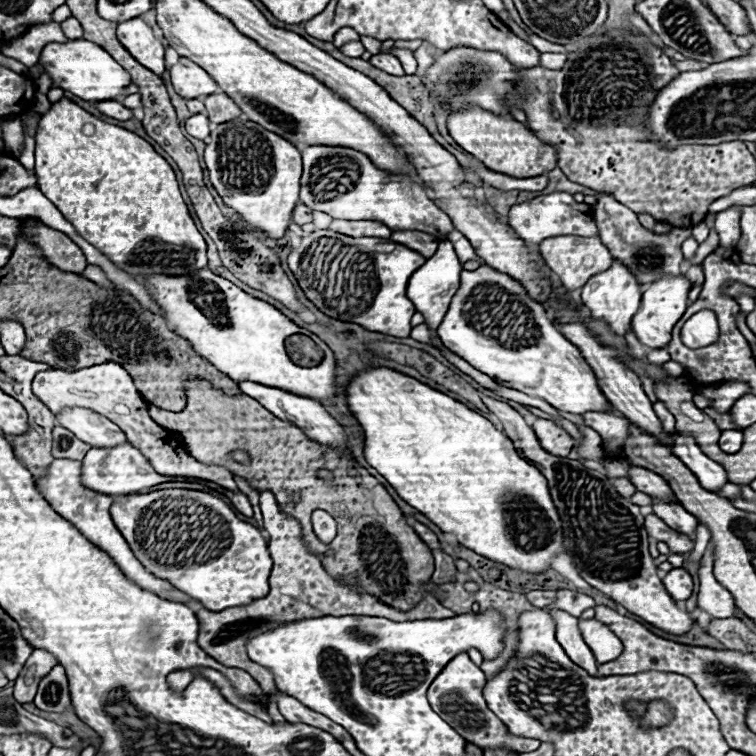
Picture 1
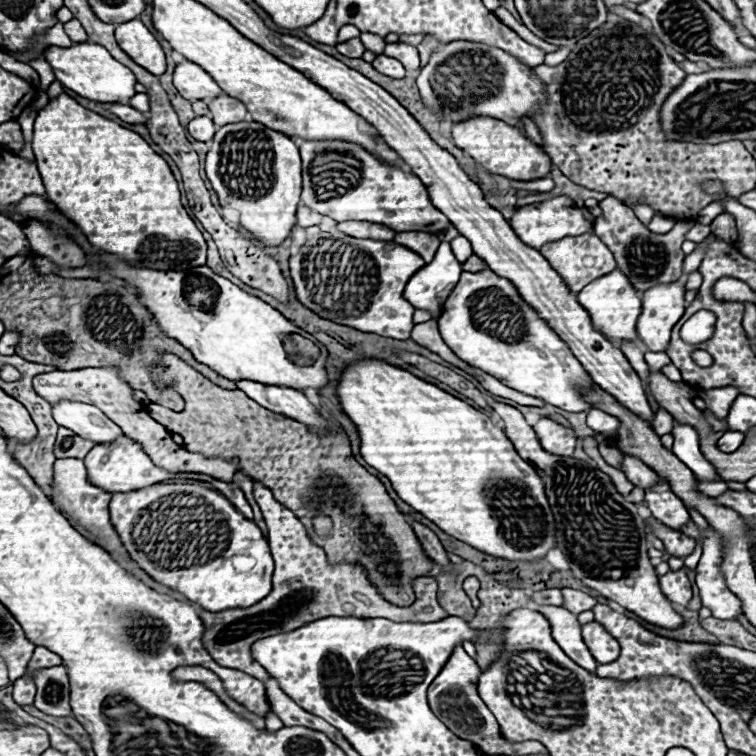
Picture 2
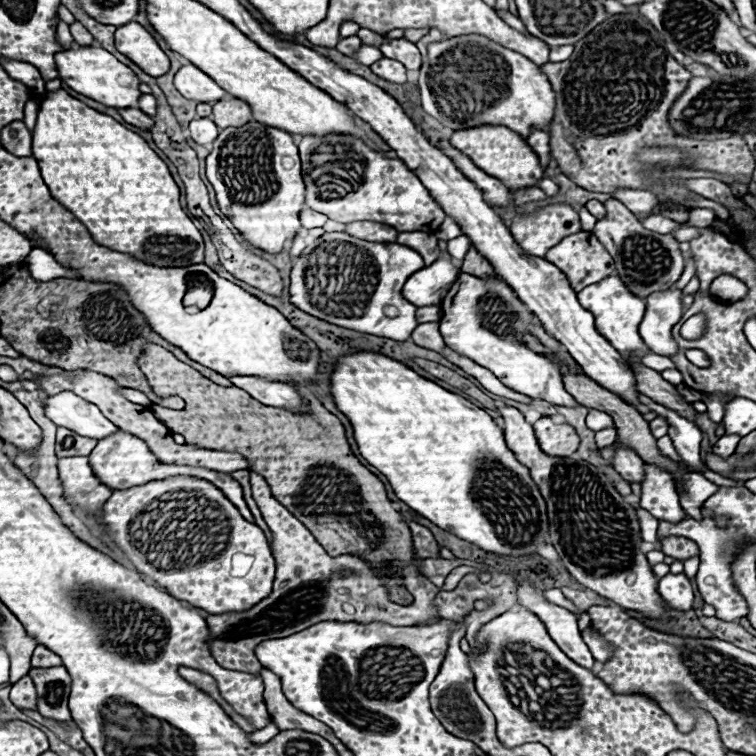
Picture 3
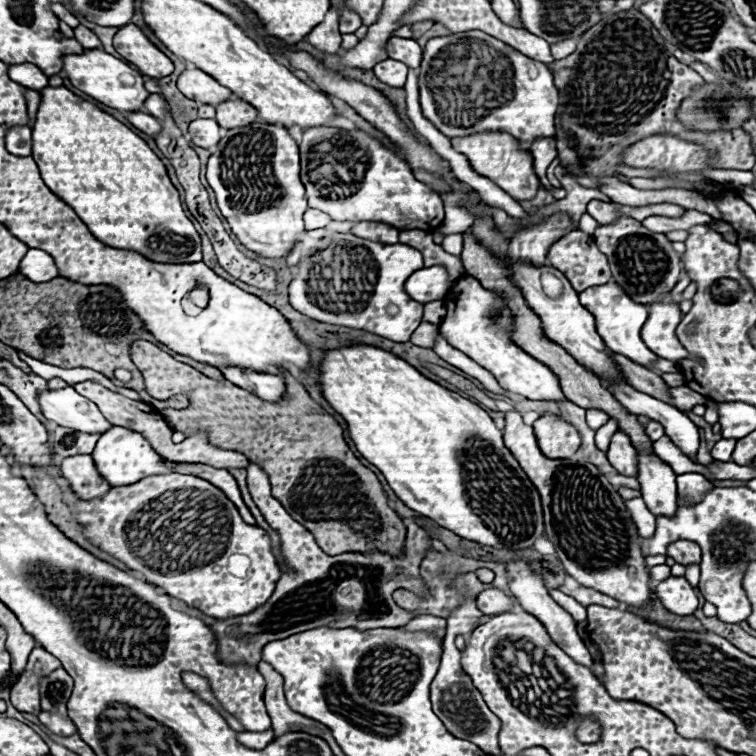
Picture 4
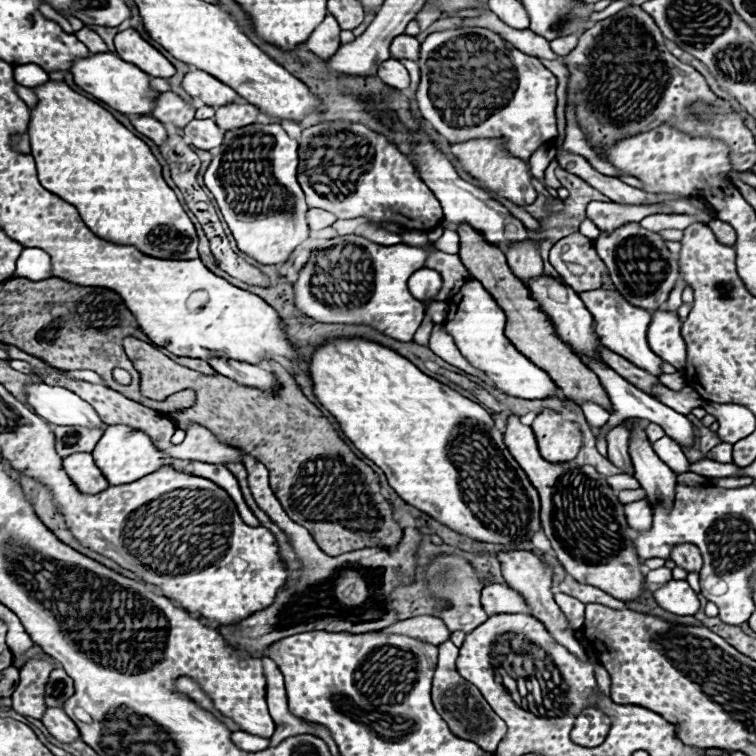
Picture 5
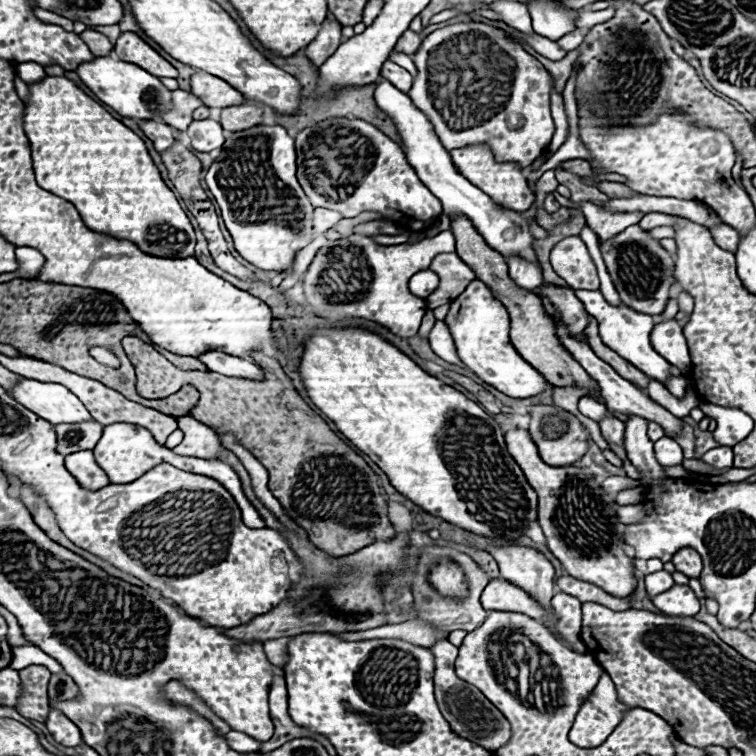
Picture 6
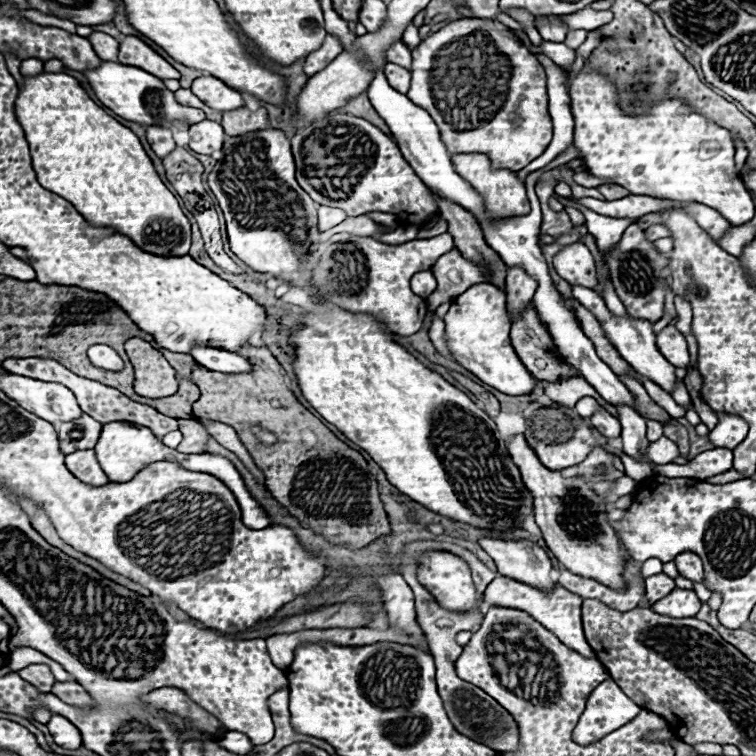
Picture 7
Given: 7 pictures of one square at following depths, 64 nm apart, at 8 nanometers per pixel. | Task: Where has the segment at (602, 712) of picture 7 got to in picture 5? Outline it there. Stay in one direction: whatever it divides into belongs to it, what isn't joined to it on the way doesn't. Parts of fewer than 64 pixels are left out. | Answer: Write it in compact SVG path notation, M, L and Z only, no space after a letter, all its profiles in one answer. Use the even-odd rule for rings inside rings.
M598 664L596 666L596 680L598 680L598 688L602 694L610 694L610 678L608 678L608 672ZM586 708L576 718L576 726L570 736L576 744L592 748L592 746L598 746L604 742L608 730L610 730L610 718L606 714L602 714L600 710Z

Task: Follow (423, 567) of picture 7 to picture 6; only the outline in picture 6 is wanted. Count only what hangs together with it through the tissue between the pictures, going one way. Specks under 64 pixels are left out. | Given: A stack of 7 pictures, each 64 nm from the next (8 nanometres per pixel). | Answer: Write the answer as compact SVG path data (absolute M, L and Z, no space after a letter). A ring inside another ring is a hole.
M442 560L438 566L434 566L428 580L442 596L466 596L466 578L462 574L462 568L450 560Z

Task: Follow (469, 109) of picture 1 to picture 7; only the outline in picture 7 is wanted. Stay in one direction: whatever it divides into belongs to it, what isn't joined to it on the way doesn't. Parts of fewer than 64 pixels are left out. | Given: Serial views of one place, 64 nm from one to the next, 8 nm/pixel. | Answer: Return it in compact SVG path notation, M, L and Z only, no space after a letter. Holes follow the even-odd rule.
M452 154L452 164L456 172L470 182L476 192L484 196L486 202L486 212L490 218L506 218L506 216L516 216L516 214L528 214L530 212L530 202L526 196L524 182L516 176L516 172L508 168L492 168L490 158L486 154Z

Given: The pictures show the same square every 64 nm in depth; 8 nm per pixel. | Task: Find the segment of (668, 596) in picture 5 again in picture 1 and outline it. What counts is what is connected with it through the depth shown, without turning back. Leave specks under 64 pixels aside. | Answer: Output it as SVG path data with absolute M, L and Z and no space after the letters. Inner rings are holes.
M672 568L664 578L664 586L674 600L688 600L694 590L692 576L684 568Z

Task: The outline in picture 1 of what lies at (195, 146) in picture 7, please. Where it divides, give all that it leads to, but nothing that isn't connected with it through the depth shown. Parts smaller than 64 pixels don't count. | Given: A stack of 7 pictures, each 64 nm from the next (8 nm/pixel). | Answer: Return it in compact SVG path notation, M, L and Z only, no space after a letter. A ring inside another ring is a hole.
M192 114L188 120L186 120L186 130L190 136L198 138L198 140L204 140L206 136L210 136L210 120L206 114Z

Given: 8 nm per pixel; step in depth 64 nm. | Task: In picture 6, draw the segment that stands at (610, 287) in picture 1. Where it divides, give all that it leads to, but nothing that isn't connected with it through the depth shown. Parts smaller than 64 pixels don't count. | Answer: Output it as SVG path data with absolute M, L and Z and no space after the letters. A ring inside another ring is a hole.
M576 290L576 296L584 302L586 312L598 320L600 338L608 348L618 352L622 358L626 358L630 364L634 364L638 370L642 370L646 376L658 382L666 382L670 378L670 372L668 372L670 364L662 356L658 356L658 352L654 352L654 348L650 346L650 332L654 326L654 318L650 314L636 312L626 304L612 306L604 300L600 290Z

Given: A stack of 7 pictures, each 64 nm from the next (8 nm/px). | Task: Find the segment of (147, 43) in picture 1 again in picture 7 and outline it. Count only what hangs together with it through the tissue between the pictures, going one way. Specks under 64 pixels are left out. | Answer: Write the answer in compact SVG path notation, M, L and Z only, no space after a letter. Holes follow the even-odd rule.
M126 36L120 42L118 62L142 68L142 70L146 70L146 72L150 72L162 80L166 80L166 78L178 80L180 78L180 72L174 66L170 66L160 54L156 54L150 46L146 46L136 36Z

